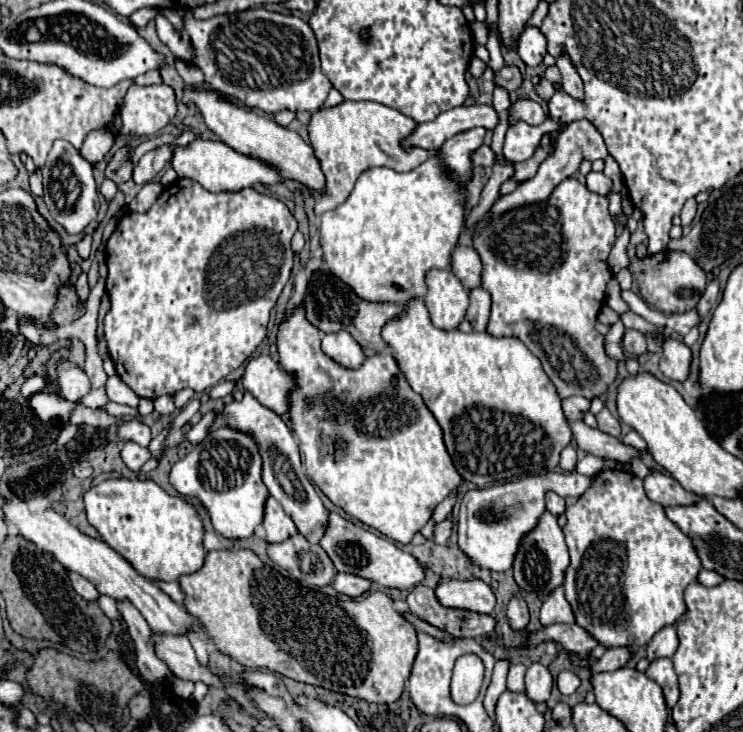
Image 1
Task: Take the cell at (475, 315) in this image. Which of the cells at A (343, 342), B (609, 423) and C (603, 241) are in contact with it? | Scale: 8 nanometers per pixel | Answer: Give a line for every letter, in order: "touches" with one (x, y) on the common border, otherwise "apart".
A: apart
B: apart
C: touches (490, 305)

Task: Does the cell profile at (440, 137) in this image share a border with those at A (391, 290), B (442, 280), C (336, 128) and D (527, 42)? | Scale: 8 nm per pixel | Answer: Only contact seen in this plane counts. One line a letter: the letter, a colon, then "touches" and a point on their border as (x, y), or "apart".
A: touches (460, 132)
B: apart
C: touches (417, 145)
D: apart

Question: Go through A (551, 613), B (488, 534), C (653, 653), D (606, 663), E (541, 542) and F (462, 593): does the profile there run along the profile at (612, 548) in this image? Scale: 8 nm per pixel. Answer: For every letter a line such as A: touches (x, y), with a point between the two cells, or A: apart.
A: touches (568, 603)
B: touches (586, 488)
C: touches (659, 630)
D: touches (621, 646)
E: touches (568, 553)
F: apart

